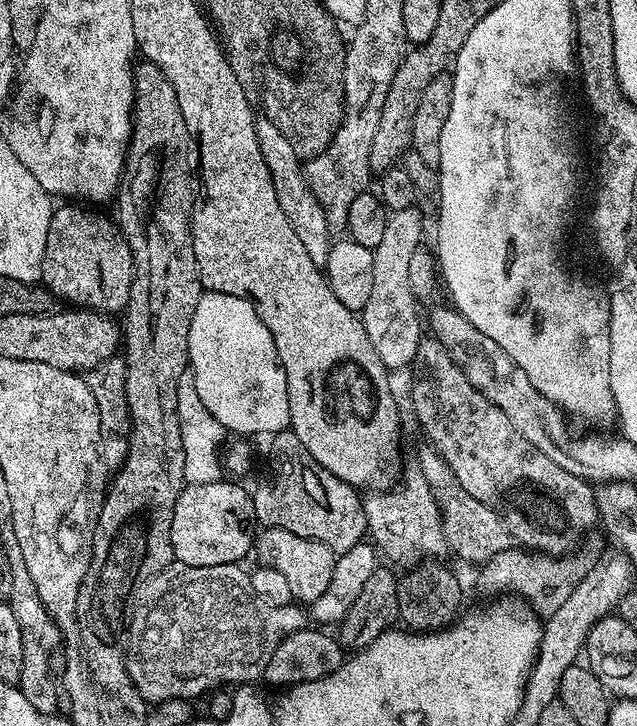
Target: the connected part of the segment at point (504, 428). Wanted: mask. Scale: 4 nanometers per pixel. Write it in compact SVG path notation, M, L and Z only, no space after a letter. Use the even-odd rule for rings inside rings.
M425 335L418 342L418 350L410 365L412 372L412 412L424 431L429 445L444 461L446 466L462 482L462 490L470 494L470 498L478 498L486 506L490 506L502 518L506 530L510 530L513 541L528 550L543 552L553 558L559 557L571 544L576 544L595 524L598 524L596 511L596 494L589 481L578 478L562 466L554 466L546 454L542 454L510 423L510 418L494 406L474 386L470 386L470 378L462 374L462 370L446 354L446 346L438 342L435 336Z

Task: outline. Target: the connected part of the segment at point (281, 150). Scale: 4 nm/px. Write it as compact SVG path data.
M267 118L257 119L256 137L258 150L262 150L262 158L266 162L266 170L270 170L270 182L274 182L274 194L278 194L278 206L282 206L282 214L286 214L290 226L294 226L294 234L298 234L306 254L310 254L310 262L322 266L328 260L334 236L331 236L333 233L330 231L324 208L321 207L318 198L314 198L306 182L300 156L294 154L290 142L286 142L286 137L278 131L278 126L274 126L274 122L270 122Z

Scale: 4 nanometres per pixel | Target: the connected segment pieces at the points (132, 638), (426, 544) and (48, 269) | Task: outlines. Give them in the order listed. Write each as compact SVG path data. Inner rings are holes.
M171 563L168 567L162 569L158 575L152 577L138 593L138 599L130 612L130 619L126 624L126 663L128 673L142 698L147 700L149 705L161 704L167 700L190 700L195 701L196 696L203 697L213 690L223 689L226 684L231 686L244 686L249 682L256 682L263 677L264 664L270 662L270 654L292 632L302 630L306 626L306 612L304 612L299 603L293 602L286 606L274 606L265 604L254 594L251 575L247 571L243 572L240 564L227 564L226 566L186 566L185 564Z
M412 466L405 472L403 469L399 483L387 490L369 491L363 497L363 501L368 523L367 535L382 553L383 559L385 556L389 560L385 560L389 565L397 569L412 570L423 565L427 556L440 556L446 552L440 507L419 467Z
M72 202L64 204L53 211L50 218L50 230L46 234L46 254L42 258L40 280L43 287L53 297L69 300L69 305L86 308L93 312L120 314L128 307L130 286L132 285L132 251L128 239L122 235L115 219L106 217L100 210L88 206L77 206Z

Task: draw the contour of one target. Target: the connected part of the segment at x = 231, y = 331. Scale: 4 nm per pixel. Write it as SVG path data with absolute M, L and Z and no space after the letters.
M201 291L198 306L194 306L194 318L190 318L188 366L191 388L225 433L237 432L236 436L240 438L267 437L289 427L290 402L286 390L286 370L278 358L270 330L266 330L262 318L258 318L256 308L247 296Z

